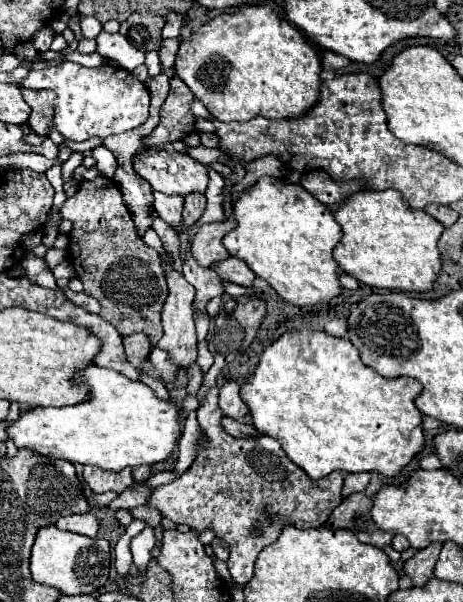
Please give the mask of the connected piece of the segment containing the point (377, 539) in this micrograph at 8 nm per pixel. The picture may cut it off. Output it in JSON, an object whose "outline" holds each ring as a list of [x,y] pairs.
{"outline":[[[353,493],[341,501],[341,505],[329,515],[329,521],[325,521],[327,529],[351,529],[359,541],[385,547],[391,545],[393,533],[377,529],[377,525],[369,517],[371,499],[365,493]]]}

